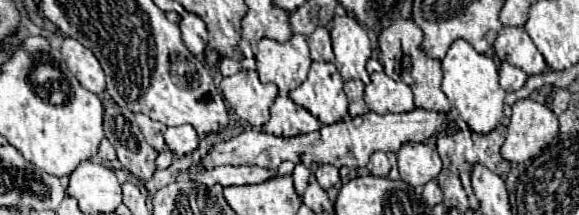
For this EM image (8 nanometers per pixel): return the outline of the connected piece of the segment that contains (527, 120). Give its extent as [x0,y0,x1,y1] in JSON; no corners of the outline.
[501,99,557,163]

